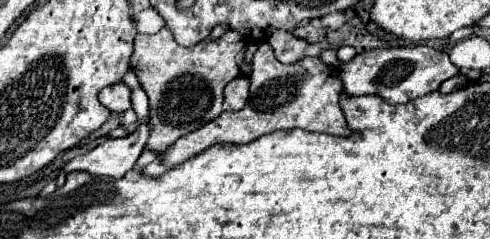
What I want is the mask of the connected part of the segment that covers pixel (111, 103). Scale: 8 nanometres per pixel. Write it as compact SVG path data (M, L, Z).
M117 82L117 84L111 84L107 88L103 88L99 92L99 100L103 106L107 106L111 112L125 112L127 108L131 108L131 90L123 84L123 82Z

